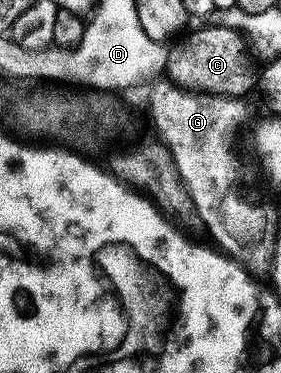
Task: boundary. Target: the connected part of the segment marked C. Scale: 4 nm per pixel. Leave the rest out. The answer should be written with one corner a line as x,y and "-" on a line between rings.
214,26
203,27
192,35
184,34
174,44
176,47
172,46
168,50
166,78
192,93
224,95
230,99
247,97
257,87
257,66
255,67
252,48
248,40
232,27

